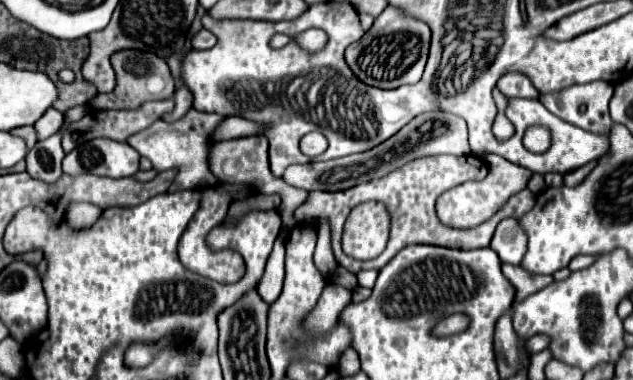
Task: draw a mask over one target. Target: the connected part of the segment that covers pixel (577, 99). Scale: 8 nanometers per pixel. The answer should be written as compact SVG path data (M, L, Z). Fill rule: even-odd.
M589 82L555 94L541 94L539 102L561 120L593 134L607 134L613 126L609 116L611 96L613 86L609 82Z

